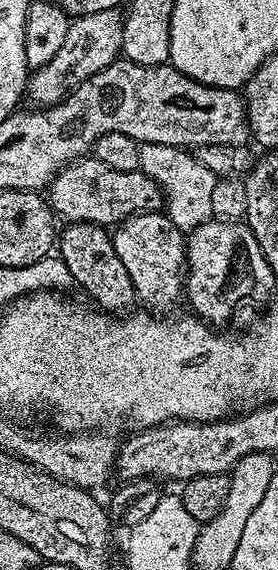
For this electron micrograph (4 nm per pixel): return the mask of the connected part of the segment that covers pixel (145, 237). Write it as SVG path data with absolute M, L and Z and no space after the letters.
M164 211L139 212L134 216L128 216L112 229L111 235L115 253L119 254L120 261L130 274L138 301L169 304L180 292L182 295L183 269L187 264L184 240L186 237Z

